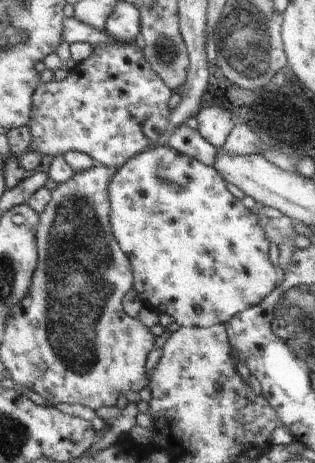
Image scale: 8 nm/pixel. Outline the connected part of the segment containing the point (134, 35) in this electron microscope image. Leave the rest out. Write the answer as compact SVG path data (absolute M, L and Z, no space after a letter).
M117 2L105 20L105 32L121 44L139 42L139 10L133 4Z

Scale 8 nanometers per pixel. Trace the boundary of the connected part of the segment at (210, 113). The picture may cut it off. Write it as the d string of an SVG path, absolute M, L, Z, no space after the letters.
M201 106L201 110L193 118L197 122L197 132L201 134L201 138L207 140L209 144L213 144L215 148L223 146L225 138L229 136L229 132L235 126L233 116L217 106L211 106L211 108Z

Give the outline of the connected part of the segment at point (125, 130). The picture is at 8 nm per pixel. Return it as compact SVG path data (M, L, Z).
M107 44L93 48L91 56L79 66L75 64L73 70L69 70L69 76L63 78L63 82L51 82L41 84L35 90L35 104L33 104L33 116L31 116L31 132L33 142L29 152L39 152L43 156L65 156L67 152L81 152L91 156L99 162L99 166L105 168L121 168L127 160L141 154L149 144L157 142L159 136L167 128L167 100L173 94L171 88L163 84L163 80L153 72L153 68L143 58L143 52L133 46L121 46L121 44Z

